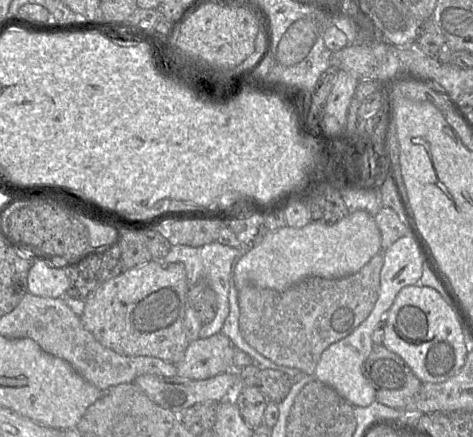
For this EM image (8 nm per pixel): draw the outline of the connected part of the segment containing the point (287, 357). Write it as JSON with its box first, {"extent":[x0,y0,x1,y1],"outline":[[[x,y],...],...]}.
{"extent":[238,253,383,375],"outline":[[[383,253],[371,258],[358,272],[338,279],[308,277],[284,291],[248,285],[238,291],[239,329],[244,340],[272,362],[314,375],[323,351],[350,335],[371,313],[378,299]]]}

